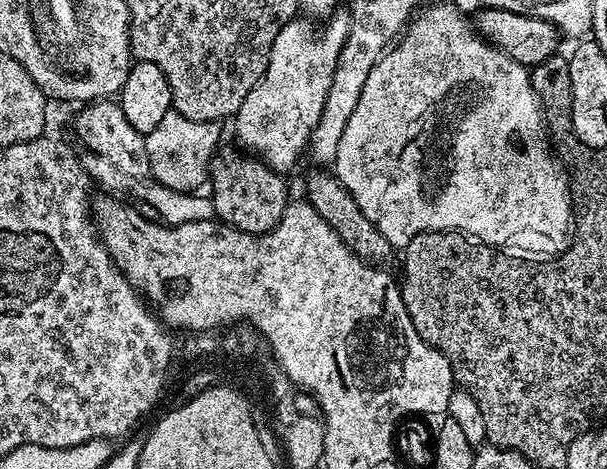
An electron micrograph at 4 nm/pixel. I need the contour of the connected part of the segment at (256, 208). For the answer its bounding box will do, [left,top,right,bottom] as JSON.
[211,148,291,233]

